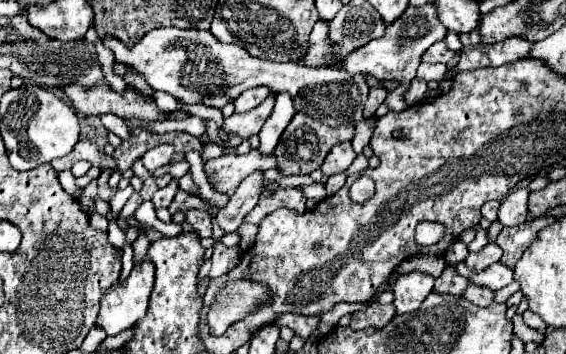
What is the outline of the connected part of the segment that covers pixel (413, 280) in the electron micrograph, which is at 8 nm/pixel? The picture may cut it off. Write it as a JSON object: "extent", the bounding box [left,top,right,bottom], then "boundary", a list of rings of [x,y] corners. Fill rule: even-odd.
{"extent":[392,271,434,315],"boundary":[[[418,271],[400,275],[392,287],[392,291],[396,295],[394,307],[396,307],[398,315],[416,311],[422,305],[422,301],[432,293],[432,287],[434,287],[432,275],[418,273]]]}

